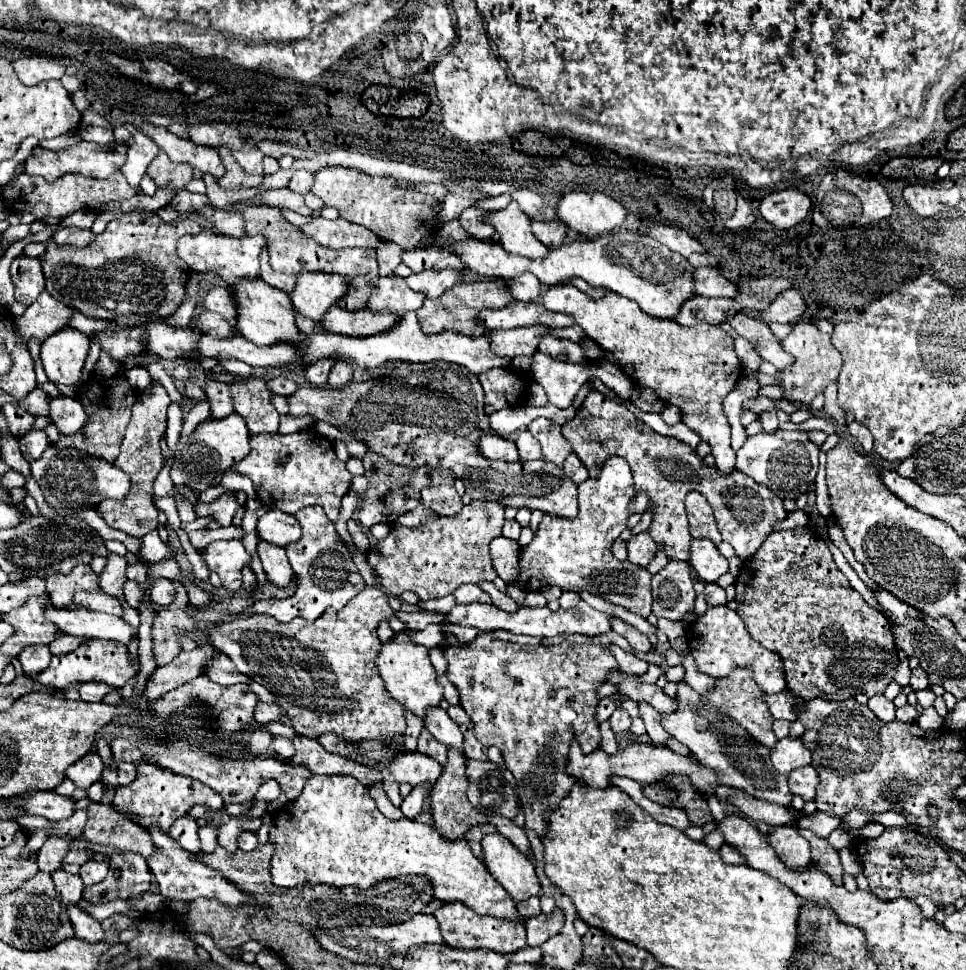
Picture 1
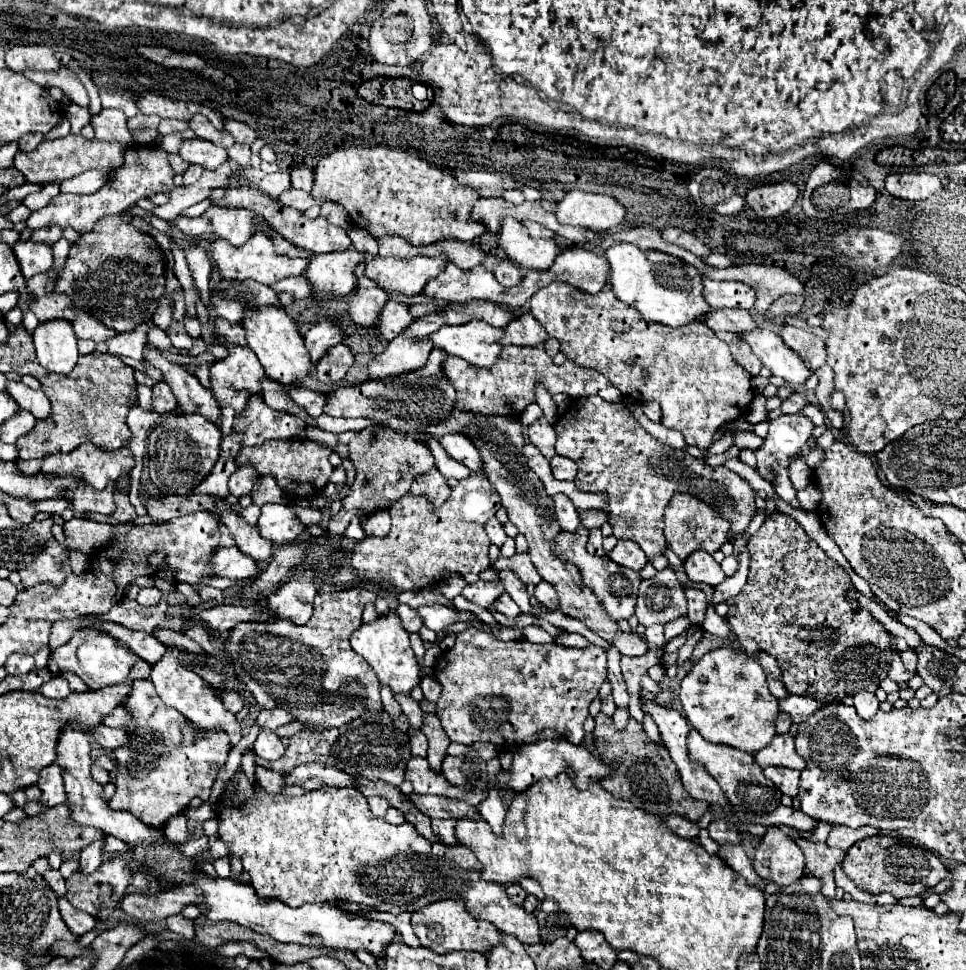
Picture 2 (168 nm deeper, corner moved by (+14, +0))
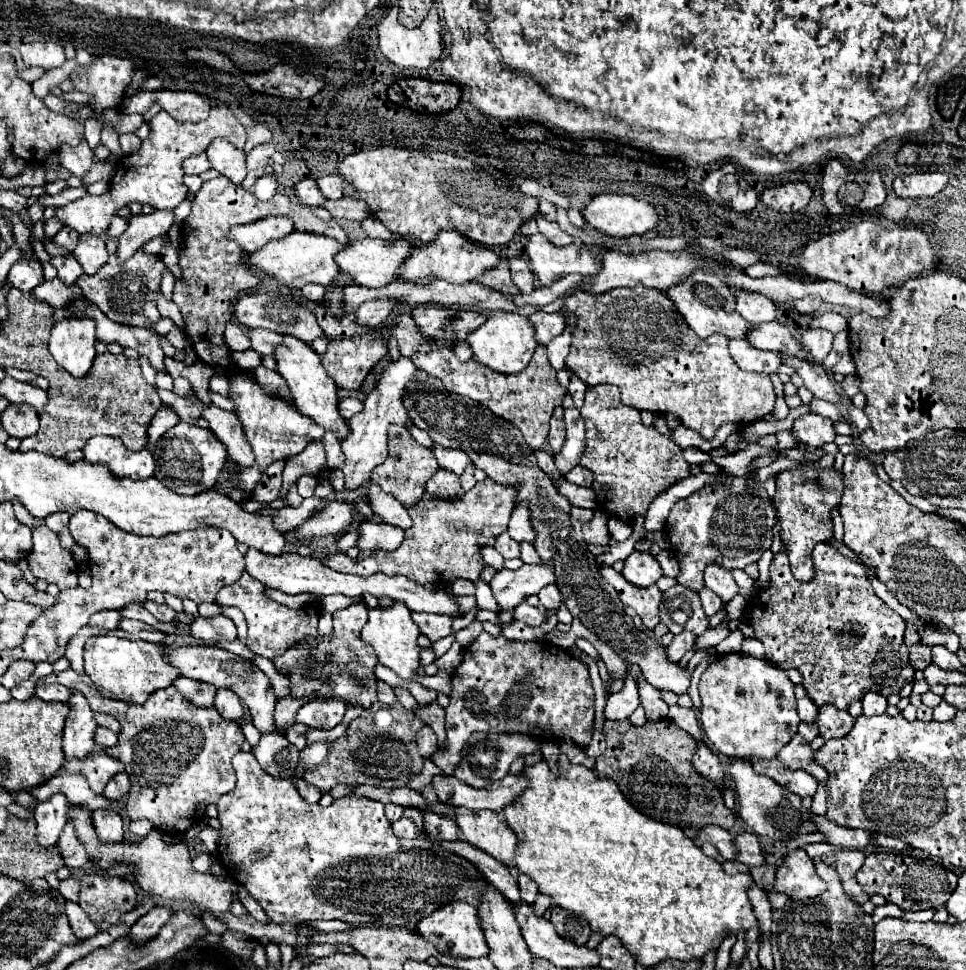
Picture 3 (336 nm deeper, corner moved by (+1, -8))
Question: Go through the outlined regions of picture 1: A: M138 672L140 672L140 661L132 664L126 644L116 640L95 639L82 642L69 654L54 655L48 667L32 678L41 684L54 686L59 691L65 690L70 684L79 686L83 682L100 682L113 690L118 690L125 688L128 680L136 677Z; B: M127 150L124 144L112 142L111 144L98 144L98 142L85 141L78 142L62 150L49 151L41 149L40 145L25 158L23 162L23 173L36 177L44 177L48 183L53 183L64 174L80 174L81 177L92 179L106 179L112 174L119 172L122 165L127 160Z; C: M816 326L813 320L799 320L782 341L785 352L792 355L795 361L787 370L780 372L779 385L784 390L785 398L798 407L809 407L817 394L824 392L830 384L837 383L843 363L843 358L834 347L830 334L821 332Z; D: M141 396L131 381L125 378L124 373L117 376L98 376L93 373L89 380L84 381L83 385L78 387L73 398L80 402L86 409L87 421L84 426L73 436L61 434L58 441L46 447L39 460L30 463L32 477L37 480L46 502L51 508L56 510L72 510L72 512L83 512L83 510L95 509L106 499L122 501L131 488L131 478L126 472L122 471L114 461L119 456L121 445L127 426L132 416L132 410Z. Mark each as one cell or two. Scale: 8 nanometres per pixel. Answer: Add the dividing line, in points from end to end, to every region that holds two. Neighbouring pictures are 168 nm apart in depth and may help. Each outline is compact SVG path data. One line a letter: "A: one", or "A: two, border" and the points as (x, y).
A: one
B: one
C: one
D: two, border (52, 444), (59, 448), (75, 447), (92, 455), (104, 457), (113, 463)

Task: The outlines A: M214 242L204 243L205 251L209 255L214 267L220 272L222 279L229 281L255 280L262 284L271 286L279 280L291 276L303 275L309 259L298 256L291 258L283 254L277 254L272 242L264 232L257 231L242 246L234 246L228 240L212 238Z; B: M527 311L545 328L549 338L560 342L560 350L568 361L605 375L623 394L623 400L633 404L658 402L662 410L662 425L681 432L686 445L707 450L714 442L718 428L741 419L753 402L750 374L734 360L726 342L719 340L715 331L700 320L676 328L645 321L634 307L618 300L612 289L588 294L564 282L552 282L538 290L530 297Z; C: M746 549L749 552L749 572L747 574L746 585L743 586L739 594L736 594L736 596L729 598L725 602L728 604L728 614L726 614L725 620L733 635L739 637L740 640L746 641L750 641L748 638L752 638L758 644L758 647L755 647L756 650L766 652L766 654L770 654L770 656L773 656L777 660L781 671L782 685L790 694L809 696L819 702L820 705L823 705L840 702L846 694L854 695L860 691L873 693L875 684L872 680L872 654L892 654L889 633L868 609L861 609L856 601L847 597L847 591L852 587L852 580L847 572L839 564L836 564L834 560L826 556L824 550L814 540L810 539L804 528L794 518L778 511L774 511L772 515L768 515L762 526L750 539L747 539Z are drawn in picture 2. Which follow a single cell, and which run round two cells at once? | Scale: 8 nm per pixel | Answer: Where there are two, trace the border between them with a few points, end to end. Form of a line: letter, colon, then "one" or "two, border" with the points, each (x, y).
A: one
B: one
C: one

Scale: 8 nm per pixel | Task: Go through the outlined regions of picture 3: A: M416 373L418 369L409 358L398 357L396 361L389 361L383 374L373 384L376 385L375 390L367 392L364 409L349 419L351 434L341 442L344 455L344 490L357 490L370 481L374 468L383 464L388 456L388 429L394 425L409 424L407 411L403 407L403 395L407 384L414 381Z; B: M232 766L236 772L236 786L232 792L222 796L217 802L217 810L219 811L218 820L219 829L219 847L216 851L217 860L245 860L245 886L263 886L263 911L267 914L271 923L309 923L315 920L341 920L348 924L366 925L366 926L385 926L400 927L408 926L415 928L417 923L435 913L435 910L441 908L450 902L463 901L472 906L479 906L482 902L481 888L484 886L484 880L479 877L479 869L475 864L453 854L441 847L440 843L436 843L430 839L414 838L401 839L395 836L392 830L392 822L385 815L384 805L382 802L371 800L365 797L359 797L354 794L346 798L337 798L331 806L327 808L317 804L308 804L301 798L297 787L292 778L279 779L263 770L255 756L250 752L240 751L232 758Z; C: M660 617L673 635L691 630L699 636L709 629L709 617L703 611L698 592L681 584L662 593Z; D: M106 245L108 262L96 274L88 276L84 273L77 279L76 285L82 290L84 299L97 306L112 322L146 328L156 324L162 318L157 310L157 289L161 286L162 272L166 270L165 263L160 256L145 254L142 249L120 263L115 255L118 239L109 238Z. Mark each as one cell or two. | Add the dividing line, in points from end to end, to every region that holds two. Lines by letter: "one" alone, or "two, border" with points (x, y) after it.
A: one
B: one
C: one
D: one

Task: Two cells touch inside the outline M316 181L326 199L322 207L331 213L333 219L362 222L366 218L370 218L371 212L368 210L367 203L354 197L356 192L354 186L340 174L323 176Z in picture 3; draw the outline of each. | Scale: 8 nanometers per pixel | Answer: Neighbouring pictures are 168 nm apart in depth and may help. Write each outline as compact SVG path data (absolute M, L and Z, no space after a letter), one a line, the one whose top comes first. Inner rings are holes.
M338 173L323 176L316 179L316 181L324 199L335 200L344 197L354 197L356 192L354 186L349 184L349 182Z
M344 197L338 199L326 199L322 207L331 213L336 221L350 220L362 222L366 218L370 218L371 212L368 210L367 203L359 201L355 197Z

